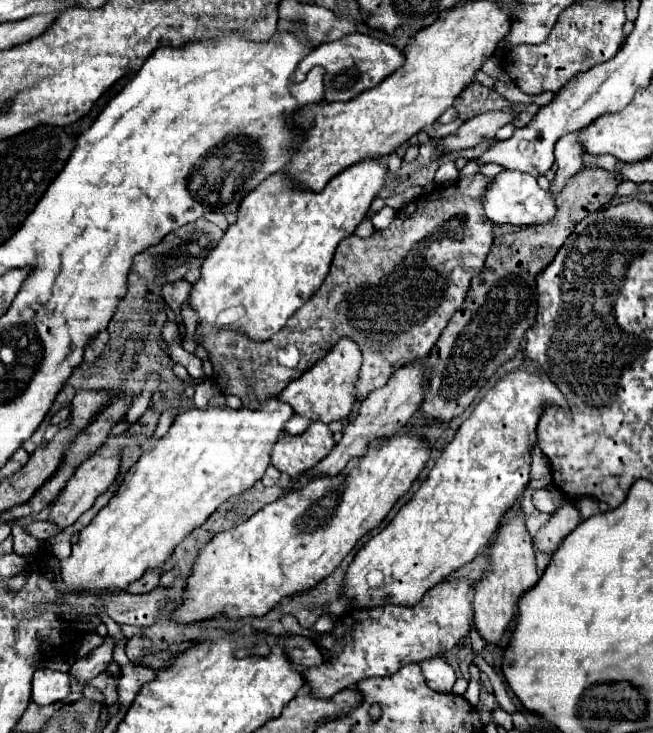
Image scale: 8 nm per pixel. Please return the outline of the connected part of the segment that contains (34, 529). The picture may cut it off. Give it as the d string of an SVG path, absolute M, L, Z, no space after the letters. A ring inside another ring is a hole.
M38 521L38 523L28 525L28 527L26 527L26 531L28 531L28 533L32 533L36 539L46 541L46 539L50 539L50 537L54 537L54 535L62 533L64 529L60 529L60 527L58 527L58 525L54 525L52 521Z

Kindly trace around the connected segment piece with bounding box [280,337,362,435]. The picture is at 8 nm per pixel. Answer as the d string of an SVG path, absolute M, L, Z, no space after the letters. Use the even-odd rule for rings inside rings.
M342 337L332 349L330 353L326 353L324 359L320 359L314 367L308 369L308 373L304 373L302 377L294 379L292 383L288 383L284 387L284 391L280 393L280 399L288 405L292 405L296 417L292 417L292 421L288 421L286 425L286 433L290 435L300 435L308 429L308 425L312 421L324 421L324 423L332 423L332 421L342 421L352 413L352 407L356 403L356 381L360 375L360 367L362 367L362 351L358 347L356 341Z

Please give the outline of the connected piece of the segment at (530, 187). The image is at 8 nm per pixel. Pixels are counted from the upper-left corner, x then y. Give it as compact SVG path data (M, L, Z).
M502 171L500 175L494 177L490 183L490 191L484 195L484 211L490 221L502 225L518 225L518 227L528 227L528 225L542 225L546 221L552 221L556 215L556 201L554 197L540 189L536 177L520 171Z

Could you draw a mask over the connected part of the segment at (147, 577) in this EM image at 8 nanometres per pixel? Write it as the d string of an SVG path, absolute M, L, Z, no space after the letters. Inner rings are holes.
M148 569L140 579L140 591L128 591L128 593L150 593L158 585L160 585L160 569Z

